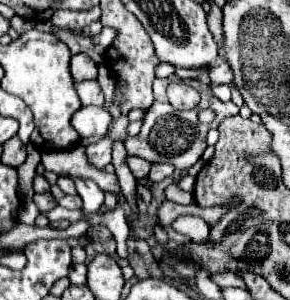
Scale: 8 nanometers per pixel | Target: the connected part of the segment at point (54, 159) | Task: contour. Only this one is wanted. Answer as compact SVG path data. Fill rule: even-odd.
M82 144L68 148L68 150L43 150L41 151L41 163L46 170L55 172L59 176L94 180L104 192L115 194L117 199L121 192L116 174L108 174L96 168L88 160L86 148Z

